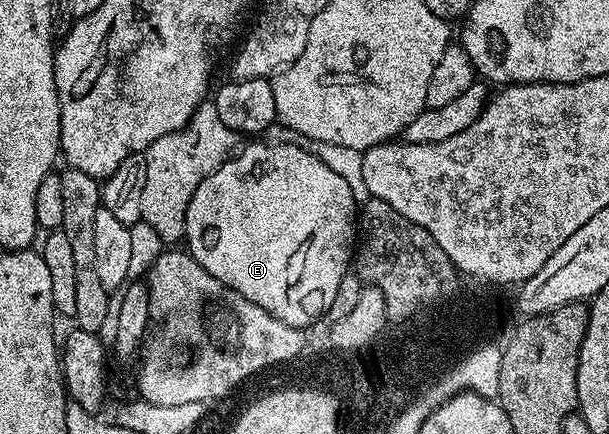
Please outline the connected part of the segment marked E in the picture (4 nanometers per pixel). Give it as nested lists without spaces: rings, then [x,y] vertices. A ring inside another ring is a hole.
[[[264,139],[253,140],[256,141],[253,145],[229,156],[198,183],[198,191],[194,191],[186,213],[184,241],[187,252],[212,276],[213,282],[246,295],[250,303],[258,303],[274,319],[307,330],[308,325],[327,314],[342,277],[353,264],[358,198],[350,191],[346,179],[333,175],[311,148],[260,140]]]

